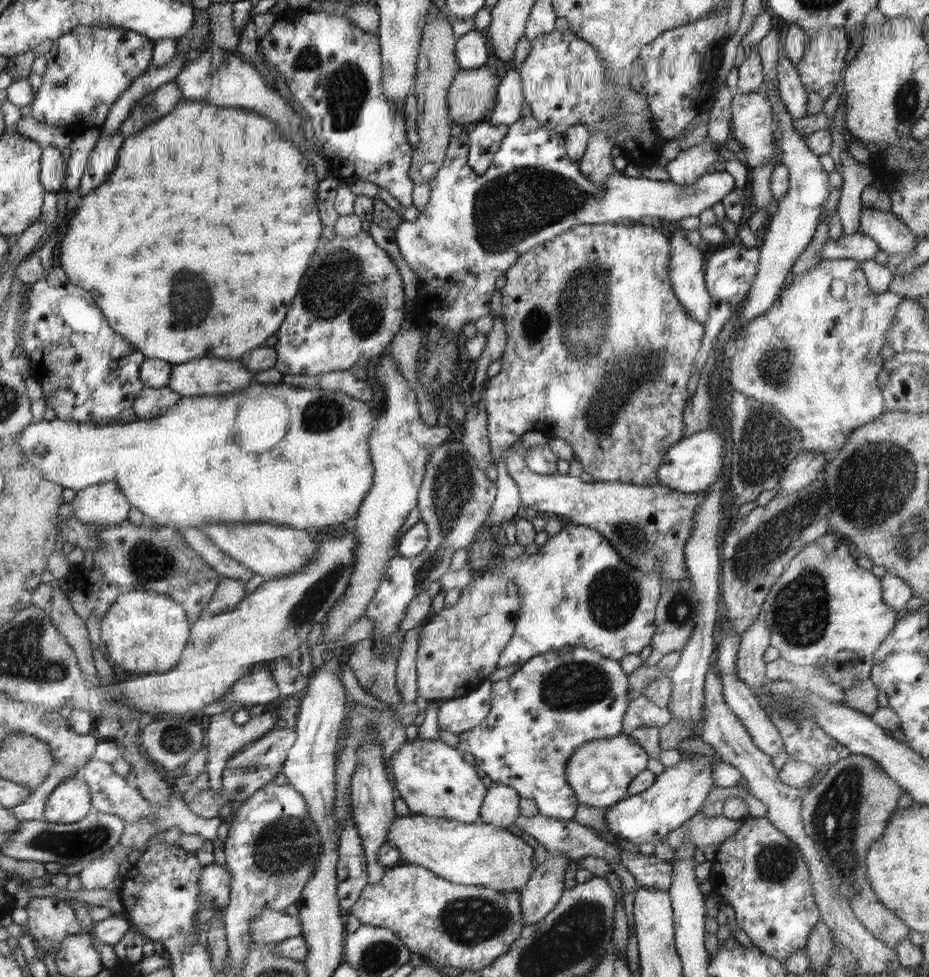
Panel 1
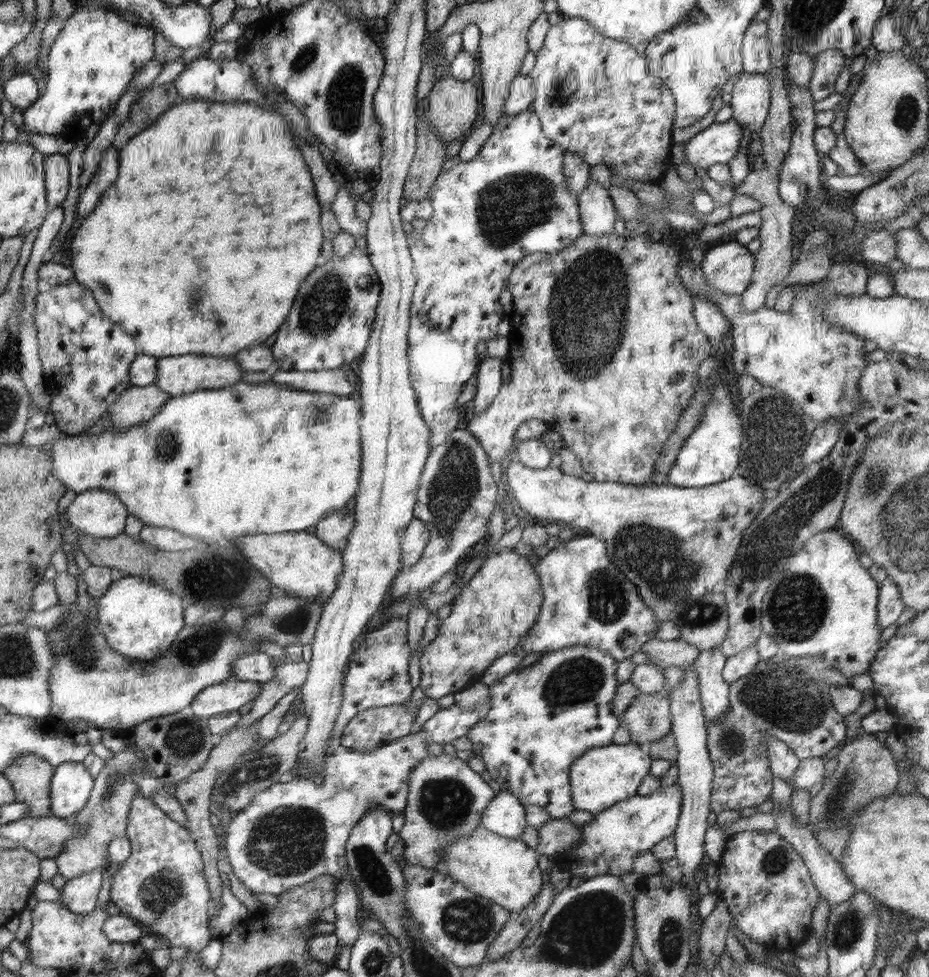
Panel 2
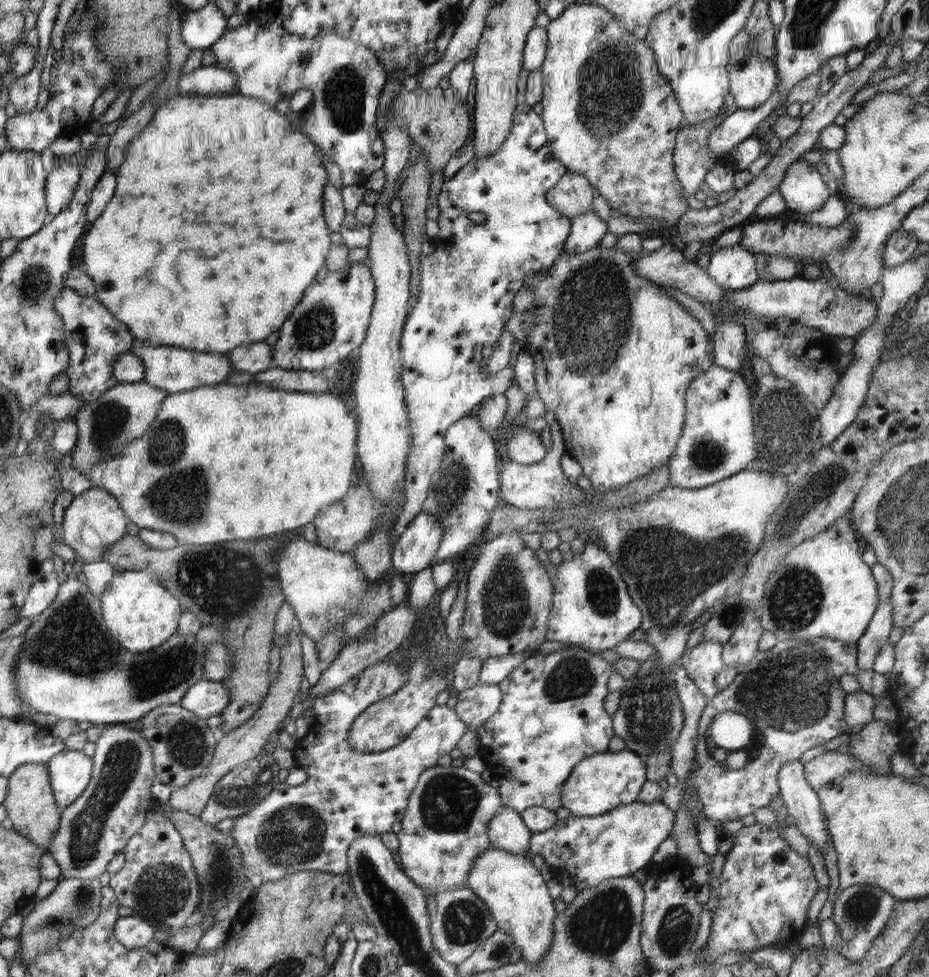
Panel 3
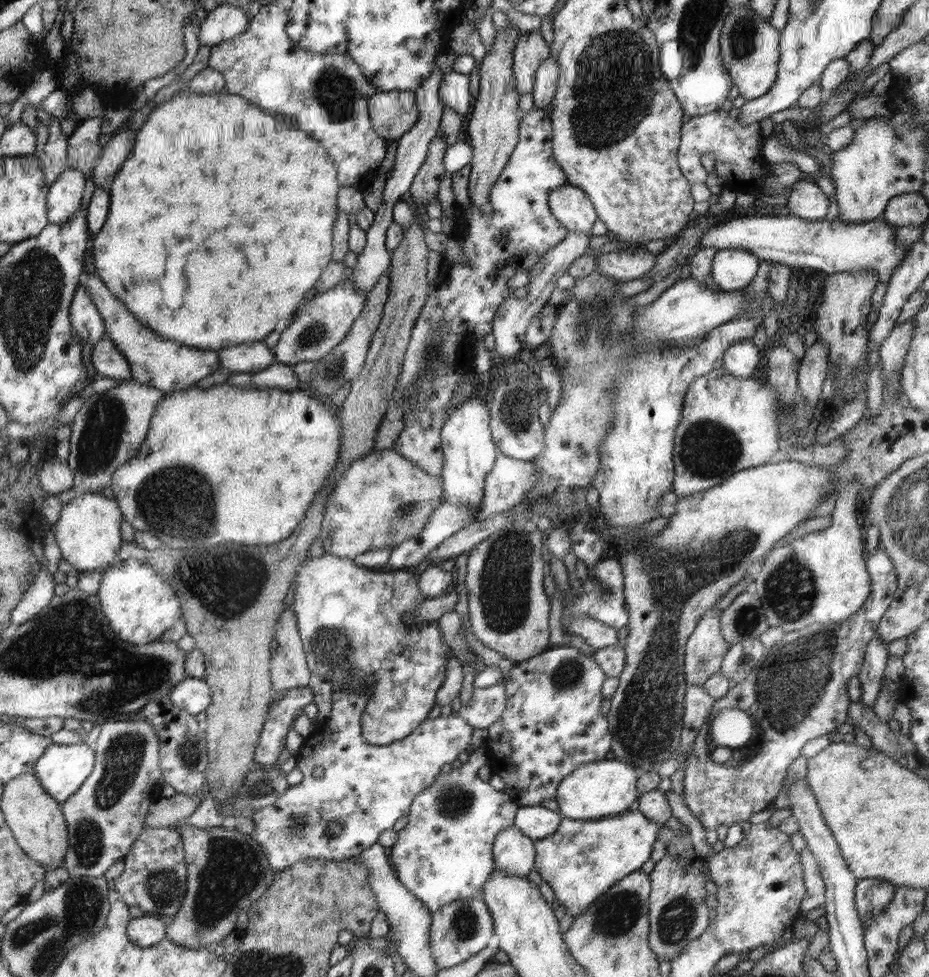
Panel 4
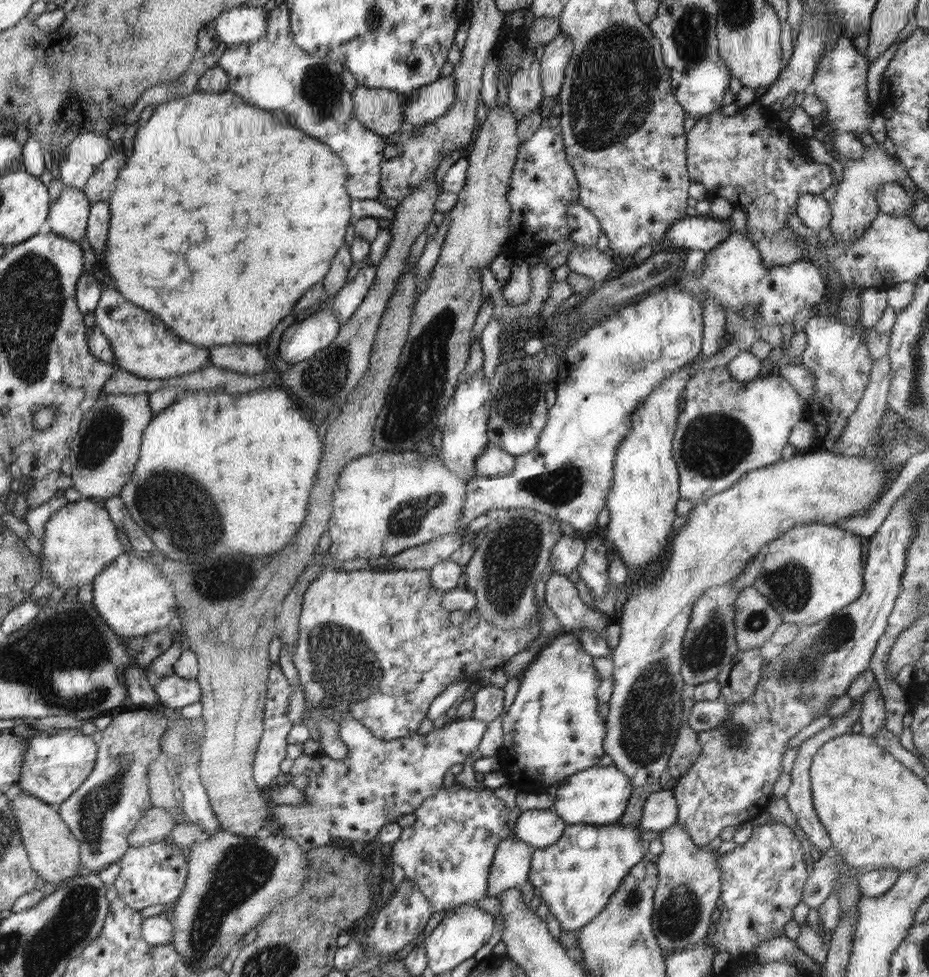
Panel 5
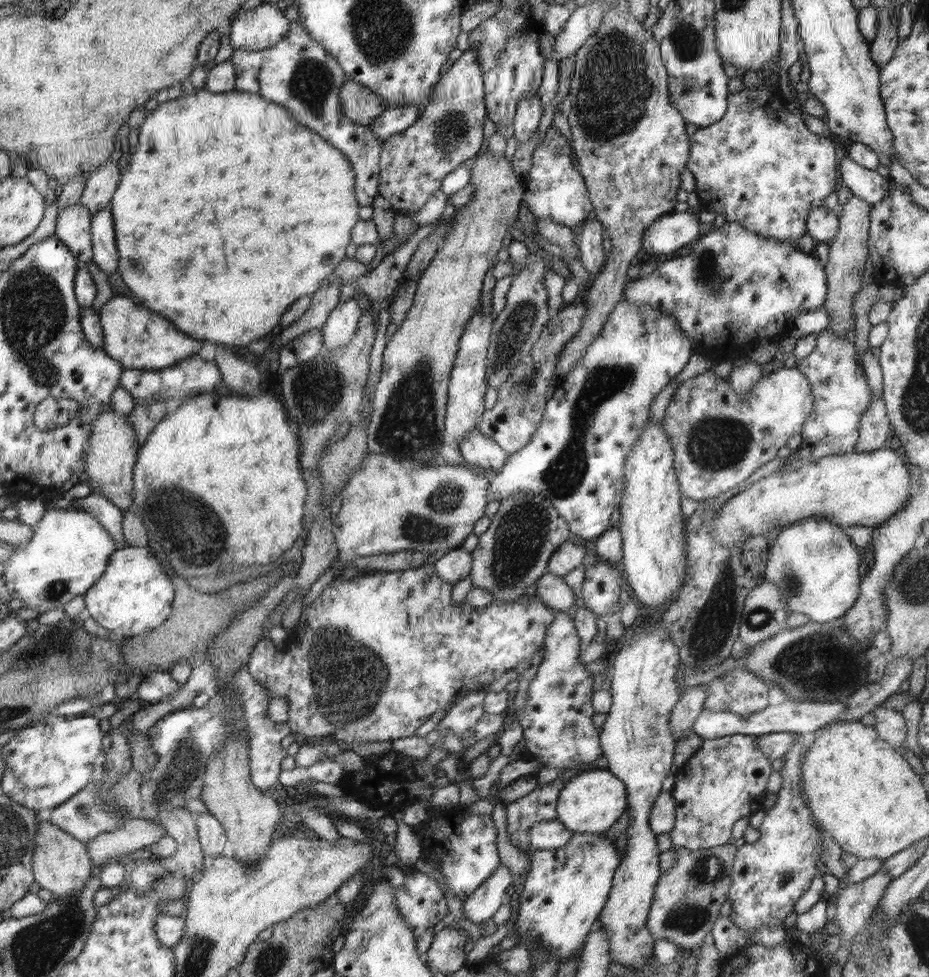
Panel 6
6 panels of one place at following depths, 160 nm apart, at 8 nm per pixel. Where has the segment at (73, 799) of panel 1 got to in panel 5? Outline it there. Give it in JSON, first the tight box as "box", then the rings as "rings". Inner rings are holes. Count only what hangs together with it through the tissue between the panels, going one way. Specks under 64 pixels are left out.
{"box":[18,728,99,806],"rings":[[[81,728],[58,729],[55,733],[42,731],[30,736],[18,780],[19,788],[46,804],[59,806],[70,799],[91,776],[94,762],[98,762],[96,750],[99,746],[90,735],[83,734]]]}

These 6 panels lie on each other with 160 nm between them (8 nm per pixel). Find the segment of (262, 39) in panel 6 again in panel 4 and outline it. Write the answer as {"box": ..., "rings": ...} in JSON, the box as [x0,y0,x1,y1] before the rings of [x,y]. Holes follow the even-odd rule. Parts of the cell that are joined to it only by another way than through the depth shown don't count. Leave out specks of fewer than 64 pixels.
{"box":[198,3,250,46],"rings":[[[225,3],[208,13],[198,29],[198,41],[201,45],[211,46],[225,41],[238,39],[248,32],[250,16],[245,8]]]}

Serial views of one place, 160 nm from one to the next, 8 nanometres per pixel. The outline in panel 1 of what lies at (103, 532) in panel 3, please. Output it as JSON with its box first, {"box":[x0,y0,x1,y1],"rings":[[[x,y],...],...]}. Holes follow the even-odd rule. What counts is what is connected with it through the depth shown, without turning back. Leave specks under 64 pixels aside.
{"box":[71,482,131,527],"rings":[[[108,482],[78,491],[71,502],[72,513],[82,525],[116,527],[128,520],[131,502],[118,489],[116,482]]]}

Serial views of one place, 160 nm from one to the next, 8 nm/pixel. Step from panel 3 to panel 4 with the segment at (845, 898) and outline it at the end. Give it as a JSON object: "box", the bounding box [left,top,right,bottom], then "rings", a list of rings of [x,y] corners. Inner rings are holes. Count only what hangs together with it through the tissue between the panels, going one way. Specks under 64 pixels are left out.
{"box":[855,878,896,926],"rings":[[[867,878],[857,881],[855,888],[855,907],[859,912],[863,926],[867,920],[876,918],[891,902],[896,890],[895,884],[879,878]]]}

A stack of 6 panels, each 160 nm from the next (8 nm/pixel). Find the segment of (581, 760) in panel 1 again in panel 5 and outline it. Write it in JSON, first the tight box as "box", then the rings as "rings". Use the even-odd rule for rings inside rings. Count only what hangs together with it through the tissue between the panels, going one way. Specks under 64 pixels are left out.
{"box":[553,766,635,825],"rings":[[[596,766],[576,772],[560,784],[553,798],[553,809],[568,824],[606,825],[620,820],[635,788],[631,780],[615,766]]]}

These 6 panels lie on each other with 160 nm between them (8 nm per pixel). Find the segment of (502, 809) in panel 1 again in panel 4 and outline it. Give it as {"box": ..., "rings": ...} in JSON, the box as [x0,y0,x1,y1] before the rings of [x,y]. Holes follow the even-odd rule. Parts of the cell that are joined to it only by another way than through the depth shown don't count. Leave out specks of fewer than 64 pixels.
{"box":[494,828,535,876],"rings":[[[518,828],[500,832],[494,842],[495,870],[508,876],[528,876],[535,866],[534,840]]]}

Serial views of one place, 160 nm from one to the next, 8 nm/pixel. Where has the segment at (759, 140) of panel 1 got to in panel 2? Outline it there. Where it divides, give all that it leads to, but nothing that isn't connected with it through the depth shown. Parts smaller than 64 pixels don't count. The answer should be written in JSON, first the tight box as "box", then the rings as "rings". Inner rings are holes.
{"box":[729,72,771,133],"rings":[[[743,72],[729,90],[732,94],[730,106],[733,118],[751,133],[759,133],[771,103],[771,84],[766,75]]]}

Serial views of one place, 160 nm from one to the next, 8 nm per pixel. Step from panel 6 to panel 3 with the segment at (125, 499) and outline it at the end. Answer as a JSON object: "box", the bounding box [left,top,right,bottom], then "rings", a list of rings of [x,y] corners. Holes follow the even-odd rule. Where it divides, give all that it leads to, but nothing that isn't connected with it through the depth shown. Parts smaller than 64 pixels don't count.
{"box":[72,381,168,475],"rings":[[[144,381],[139,383],[118,383],[116,386],[112,386],[110,390],[103,392],[95,401],[89,402],[88,405],[82,407],[75,414],[77,441],[72,453],[75,469],[81,475],[86,475],[95,464],[104,462],[111,458],[111,456],[119,454],[131,440],[141,438],[152,427],[152,424],[156,422],[156,419],[158,419],[163,400],[168,395],[164,389],[156,388],[155,385]]]}

